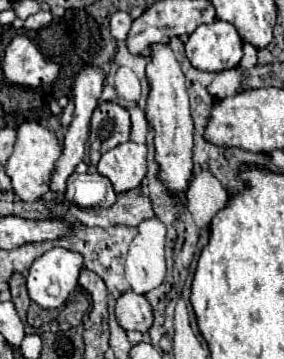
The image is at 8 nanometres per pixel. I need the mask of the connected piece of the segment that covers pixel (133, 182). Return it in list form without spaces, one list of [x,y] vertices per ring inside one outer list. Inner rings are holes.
[[[126,141],[100,157],[98,173],[108,177],[116,193],[140,187],[146,177],[146,145]]]

